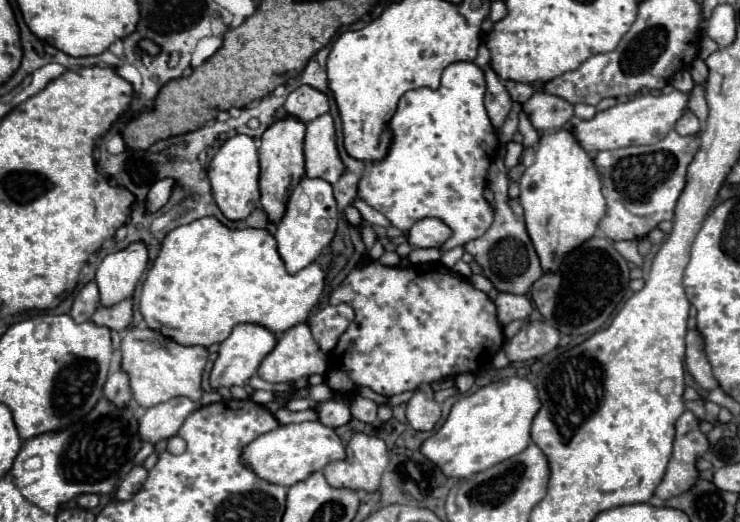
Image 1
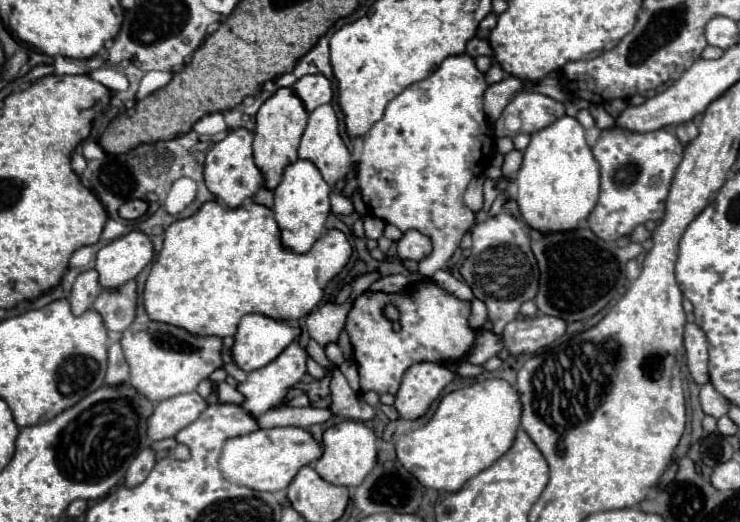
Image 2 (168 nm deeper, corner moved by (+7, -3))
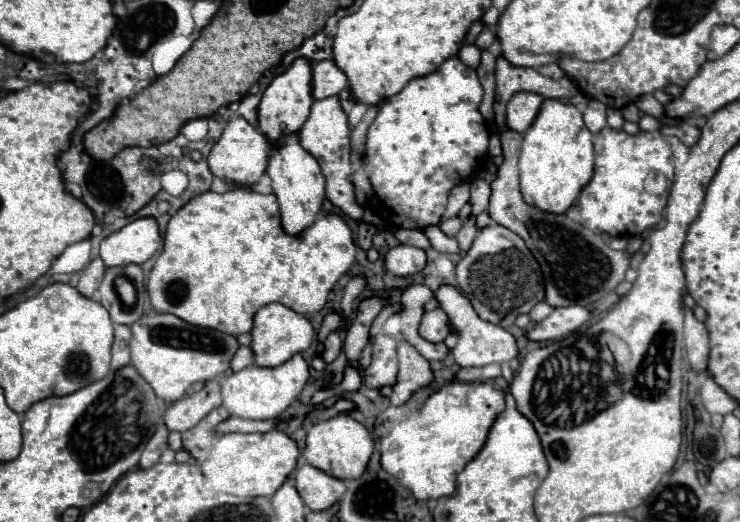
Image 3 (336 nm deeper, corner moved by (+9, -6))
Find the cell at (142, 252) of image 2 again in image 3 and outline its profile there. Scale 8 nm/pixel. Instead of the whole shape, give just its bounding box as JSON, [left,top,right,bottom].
[101,218,161,266]

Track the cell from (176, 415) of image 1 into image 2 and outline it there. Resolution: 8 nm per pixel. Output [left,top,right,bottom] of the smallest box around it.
[147,391,207,441]

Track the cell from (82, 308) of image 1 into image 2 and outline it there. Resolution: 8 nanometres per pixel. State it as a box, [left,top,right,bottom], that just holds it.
[69,271,101,315]

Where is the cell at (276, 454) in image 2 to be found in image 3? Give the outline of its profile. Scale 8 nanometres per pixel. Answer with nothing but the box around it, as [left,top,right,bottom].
[201,430,299,496]

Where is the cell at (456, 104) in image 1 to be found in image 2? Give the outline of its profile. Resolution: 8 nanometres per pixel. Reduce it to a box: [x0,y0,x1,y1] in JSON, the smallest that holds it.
[343,55,495,277]

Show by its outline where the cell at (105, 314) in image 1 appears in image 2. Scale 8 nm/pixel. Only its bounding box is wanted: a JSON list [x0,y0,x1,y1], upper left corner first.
[93,281,137,331]

